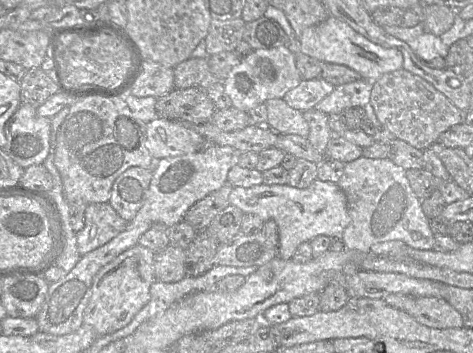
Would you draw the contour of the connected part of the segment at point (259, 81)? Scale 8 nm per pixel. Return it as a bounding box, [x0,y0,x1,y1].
[223,45,302,112]

